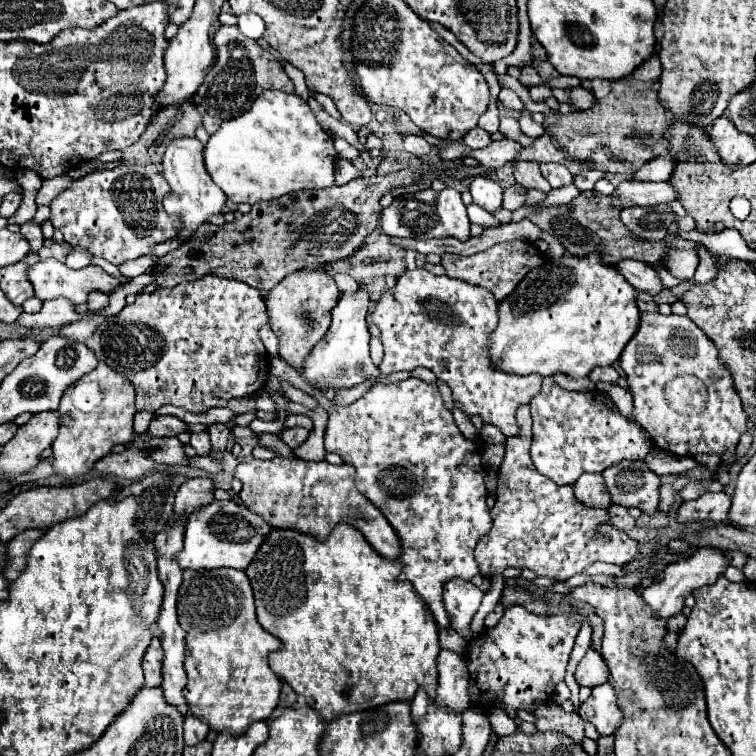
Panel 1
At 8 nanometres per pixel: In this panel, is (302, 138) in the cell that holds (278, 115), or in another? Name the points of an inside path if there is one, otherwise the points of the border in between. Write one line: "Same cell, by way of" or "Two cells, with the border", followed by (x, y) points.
Same cell, by way of (291, 125)

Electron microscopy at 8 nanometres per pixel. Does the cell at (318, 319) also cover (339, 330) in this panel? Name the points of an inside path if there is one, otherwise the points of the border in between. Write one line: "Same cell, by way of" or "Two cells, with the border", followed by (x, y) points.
Two cells, with the border (300, 372), (303, 370), (306, 357), (328, 333), (331, 325), (331, 312), (337, 305), (340, 294)

